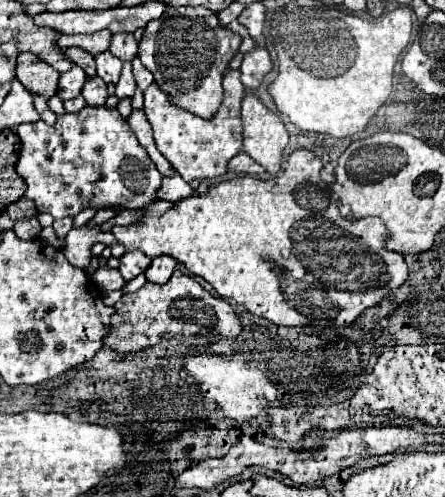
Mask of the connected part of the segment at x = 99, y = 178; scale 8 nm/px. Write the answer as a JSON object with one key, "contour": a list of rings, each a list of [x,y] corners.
{"contour":[[[85,105],[79,113],[57,115],[57,123],[47,129],[45,121],[25,123],[17,127],[17,135],[21,137],[21,155],[17,161],[17,173],[25,179],[27,191],[25,197],[31,199],[37,211],[51,213],[53,217],[75,217],[85,207],[119,207],[119,209],[139,209],[155,201],[155,193],[161,187],[161,173],[155,169],[155,163],[135,141],[135,133],[127,121],[119,115],[117,109],[109,109],[105,105],[91,107]]]}

